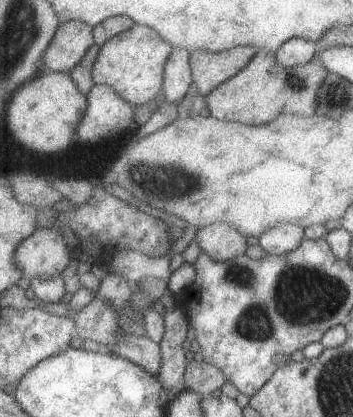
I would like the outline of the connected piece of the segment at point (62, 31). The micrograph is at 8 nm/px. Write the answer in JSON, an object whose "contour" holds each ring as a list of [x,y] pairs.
{"contour":[[[78,20],[63,22],[42,63],[55,72],[71,72],[96,43],[93,25]]]}

